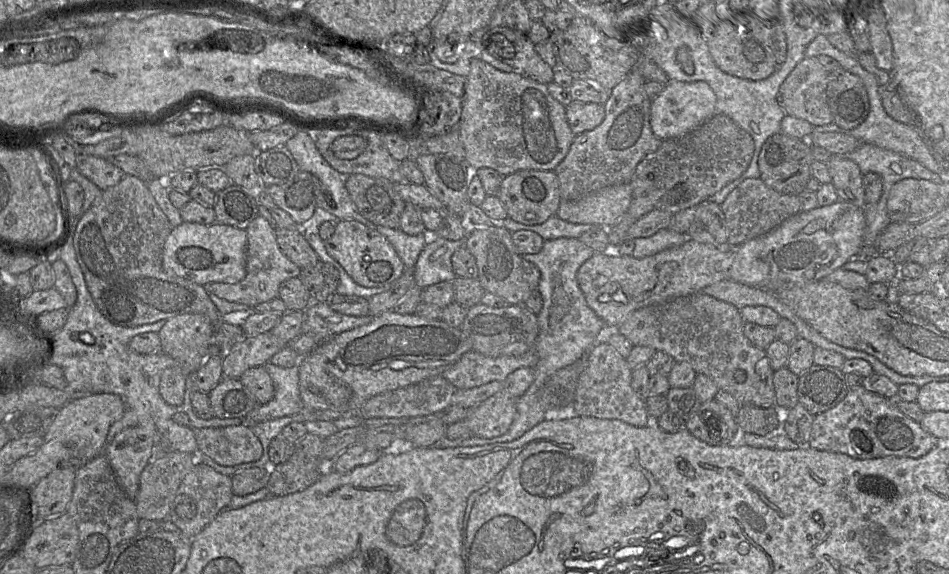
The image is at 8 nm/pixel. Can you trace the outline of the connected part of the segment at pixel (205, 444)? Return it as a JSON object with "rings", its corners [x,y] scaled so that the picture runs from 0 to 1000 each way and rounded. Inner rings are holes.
{"rings":[[[257,739],[207,749],[209,784],[234,812],[273,801],[277,780],[264,744]]]}

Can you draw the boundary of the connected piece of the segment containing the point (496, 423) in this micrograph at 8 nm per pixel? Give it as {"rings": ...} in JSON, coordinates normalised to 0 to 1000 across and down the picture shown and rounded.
{"rings":[[[528,681],[493,713],[493,723],[488,733],[492,737],[497,758],[504,763],[529,760],[542,733],[545,695]]]}

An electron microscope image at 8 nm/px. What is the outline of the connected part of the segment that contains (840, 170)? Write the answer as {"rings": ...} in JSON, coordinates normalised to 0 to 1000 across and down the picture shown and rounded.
{"rings":[[[877,270],[870,286],[884,348],[910,361],[909,303],[904,287],[893,274],[883,270]]]}

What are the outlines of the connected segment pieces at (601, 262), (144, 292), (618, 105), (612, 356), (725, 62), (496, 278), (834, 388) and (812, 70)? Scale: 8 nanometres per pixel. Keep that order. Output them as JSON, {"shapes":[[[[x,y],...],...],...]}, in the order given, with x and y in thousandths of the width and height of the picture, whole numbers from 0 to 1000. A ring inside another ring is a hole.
{"shapes":[[[[725,416],[717,429],[672,451],[665,444],[650,443],[648,437],[627,441],[609,469],[608,490],[620,533],[636,559],[638,566],[653,568],[674,537],[736,510],[749,495],[769,488],[772,453],[773,434],[770,430],[754,430]]],[[[132,305],[124,321],[107,333],[103,348],[83,383],[78,409],[80,449],[102,537],[119,564],[143,570],[198,545],[218,551],[226,566],[226,578],[233,563],[234,551],[216,498],[173,470],[172,432],[181,399],[155,319],[139,305]]],[[[670,117],[665,120],[644,157],[643,167],[636,181],[638,206],[635,213],[625,226],[616,228],[605,239],[597,270],[584,296],[590,319],[593,348],[609,348],[641,324],[664,319],[672,284],[695,256],[699,244],[688,232],[685,218],[687,172],[680,160],[680,143],[680,136]]],[[[627,599],[616,618],[617,638],[610,655],[606,699],[603,713],[609,725],[626,726],[631,730],[654,732],[670,744],[681,744],[688,737],[682,718],[680,695],[677,695],[666,676],[666,643],[643,599]]],[[[771,24],[767,38],[756,40],[743,59],[748,98],[758,120],[771,132],[804,139],[813,131],[820,113],[817,110],[811,84],[796,64],[781,38],[777,38],[776,30]]],[[[528,392],[495,395],[489,430],[499,446],[504,467],[504,488],[511,509],[532,521],[536,530],[552,531],[569,490],[569,470],[554,455],[541,425],[540,404]]],[[[856,634],[841,655],[841,702],[857,725],[877,713],[896,679],[891,655],[885,641]]],[[[848,99],[844,105],[824,145],[819,164],[819,176],[828,200],[849,209],[857,220],[878,214],[870,167],[872,129],[861,101]]]]}

